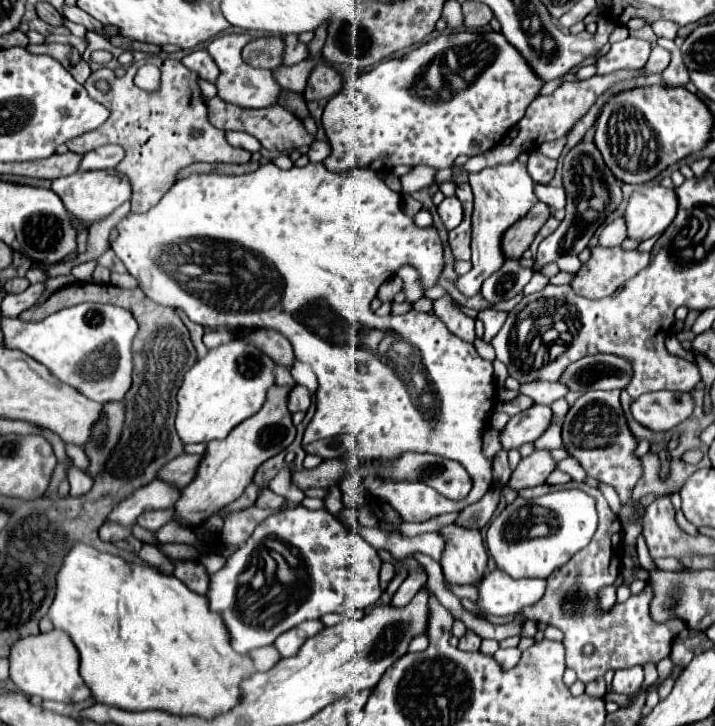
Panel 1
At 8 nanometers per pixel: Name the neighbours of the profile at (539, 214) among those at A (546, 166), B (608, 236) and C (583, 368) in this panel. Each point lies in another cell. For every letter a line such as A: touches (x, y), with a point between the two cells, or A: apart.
A: apart
B: apart
C: apart

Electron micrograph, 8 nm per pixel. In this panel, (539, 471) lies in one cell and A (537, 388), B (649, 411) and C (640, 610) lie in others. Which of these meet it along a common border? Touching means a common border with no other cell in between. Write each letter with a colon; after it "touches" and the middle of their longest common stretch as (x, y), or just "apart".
A: apart
B: apart
C: touches (531, 486)

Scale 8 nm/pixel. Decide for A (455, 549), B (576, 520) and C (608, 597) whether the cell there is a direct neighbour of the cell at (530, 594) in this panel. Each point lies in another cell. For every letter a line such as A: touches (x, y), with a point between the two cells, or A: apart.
A: touches (482, 578)
B: touches (519, 577)
C: apart

